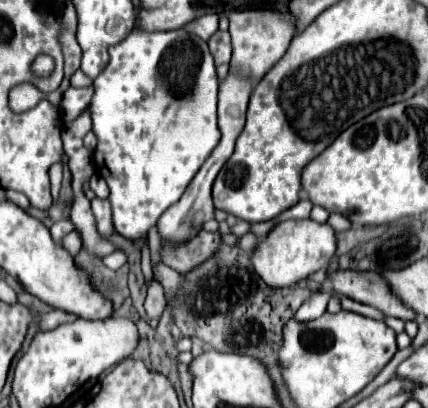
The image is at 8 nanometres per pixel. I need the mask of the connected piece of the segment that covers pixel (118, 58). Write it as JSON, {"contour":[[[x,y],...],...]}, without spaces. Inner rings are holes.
{"contour":[[[134,28],[124,42],[114,44],[108,52],[110,62],[94,80],[96,92],[90,102],[92,132],[98,138],[94,168],[110,188],[108,200],[112,204],[116,232],[130,240],[138,240],[148,234],[168,206],[180,200],[194,174],[220,142],[216,124],[218,78],[208,44],[184,32],[184,28],[170,32],[142,32]]]}

